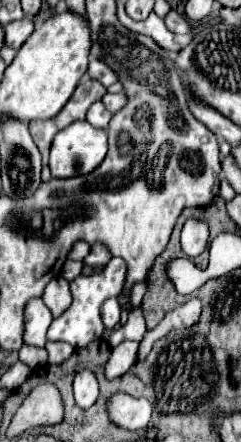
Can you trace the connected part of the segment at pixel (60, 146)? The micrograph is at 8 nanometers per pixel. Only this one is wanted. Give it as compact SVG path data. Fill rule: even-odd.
M76 120L54 136L48 166L54 178L82 176L90 174L104 160L106 152L106 130L94 128L86 120Z

